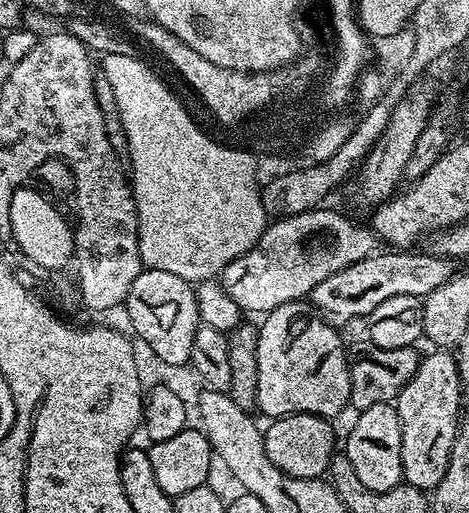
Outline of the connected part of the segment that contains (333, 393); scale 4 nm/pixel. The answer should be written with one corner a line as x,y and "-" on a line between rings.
307,300
291,301
290,303
282,303
282,307
274,307
274,311
263,314
262,320
259,322
258,328
260,334
258,335
258,395
256,396
257,410
261,410
268,416
268,419
275,419
278,417
289,417
291,413
309,413
315,417
323,417
325,419
333,419
345,408
350,405
350,371
348,370
348,355
346,352
346,344
339,337
337,326
328,325
320,318
320,314
312,308

